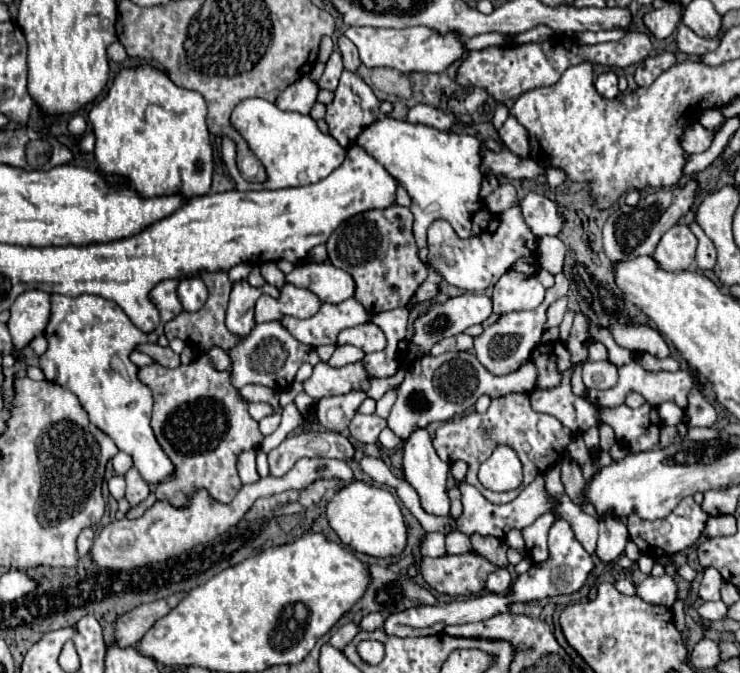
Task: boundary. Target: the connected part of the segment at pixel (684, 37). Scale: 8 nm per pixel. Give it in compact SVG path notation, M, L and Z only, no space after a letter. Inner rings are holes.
M679 25L677 47L679 47L679 51L683 51L687 55L703 55L709 51L715 51L719 47L719 43L721 43L721 35L713 37L713 39L705 39L705 37L699 37L697 33L693 33L689 27Z

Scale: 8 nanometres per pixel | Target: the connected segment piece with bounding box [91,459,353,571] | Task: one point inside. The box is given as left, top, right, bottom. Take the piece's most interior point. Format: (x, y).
(163, 531)

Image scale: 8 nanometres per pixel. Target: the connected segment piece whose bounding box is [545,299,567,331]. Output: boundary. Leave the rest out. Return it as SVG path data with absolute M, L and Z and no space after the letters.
M559 299L559 301L555 301L555 303L549 307L549 311L547 311L547 321L545 321L545 331L547 331L549 327L559 325L559 321L563 319L563 313L565 313L565 305L567 305L567 299Z

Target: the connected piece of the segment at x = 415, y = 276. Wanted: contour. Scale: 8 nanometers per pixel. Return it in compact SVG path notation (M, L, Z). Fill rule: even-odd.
M389 205L385 209L371 209L349 217L327 241L329 261L353 277L355 299L369 315L389 311L399 305L407 307L421 281L427 277L427 267L419 259L419 247L415 245L411 225L413 213L409 207Z

